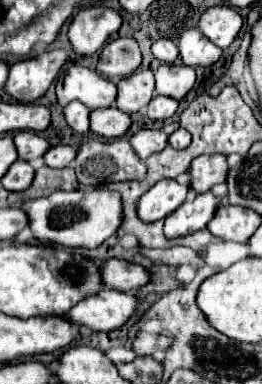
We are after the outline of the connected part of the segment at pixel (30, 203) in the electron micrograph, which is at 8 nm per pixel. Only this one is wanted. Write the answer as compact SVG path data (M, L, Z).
M108 190L54 192L50 196L26 200L22 204L22 210L26 212L28 226L40 244L58 244L64 248L88 248L88 250L98 248L106 238L114 236L114 232L118 230L118 224L122 220L122 200L118 200L118 192L108 192Z

